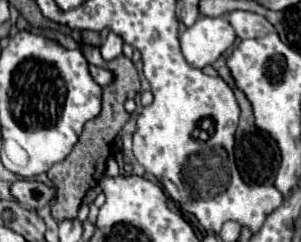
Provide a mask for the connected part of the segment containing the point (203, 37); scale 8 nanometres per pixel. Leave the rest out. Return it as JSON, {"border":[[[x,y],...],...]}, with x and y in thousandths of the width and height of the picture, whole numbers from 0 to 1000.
{"border":[[[658,70],[658,87],[598,145],[605,227],[658,285],[718,252],[777,169],[784,136],[751,70]]]}

